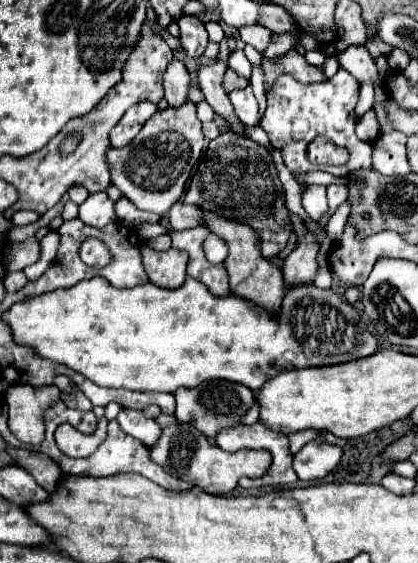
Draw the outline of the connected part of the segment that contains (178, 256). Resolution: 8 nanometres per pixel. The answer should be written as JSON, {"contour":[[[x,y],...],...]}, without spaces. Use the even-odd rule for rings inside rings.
{"contour":[[[142,246],[142,258],[152,284],[160,288],[178,288],[186,280],[188,252],[170,248],[166,252],[156,252],[148,246]]]}

